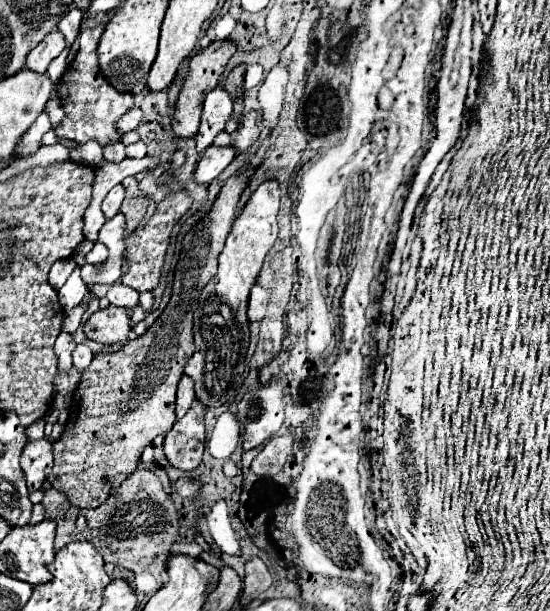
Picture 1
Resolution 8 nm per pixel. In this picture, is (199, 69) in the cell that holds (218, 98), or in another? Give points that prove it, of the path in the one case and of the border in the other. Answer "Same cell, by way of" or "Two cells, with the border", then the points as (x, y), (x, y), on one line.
Two cells, with the border (195, 138), (196, 134), (198, 133), (198, 128), (200, 125), (206, 94), (214, 90), (214, 88), (217, 88)

